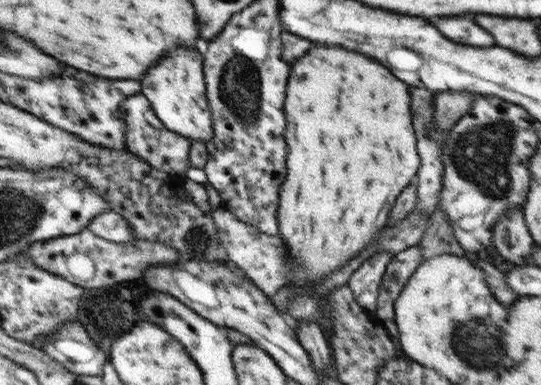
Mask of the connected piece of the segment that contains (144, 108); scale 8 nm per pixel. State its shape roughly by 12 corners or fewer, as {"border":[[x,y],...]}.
{"border":[[144,93],[123,103],[129,150],[181,175],[191,142],[166,127]]}

